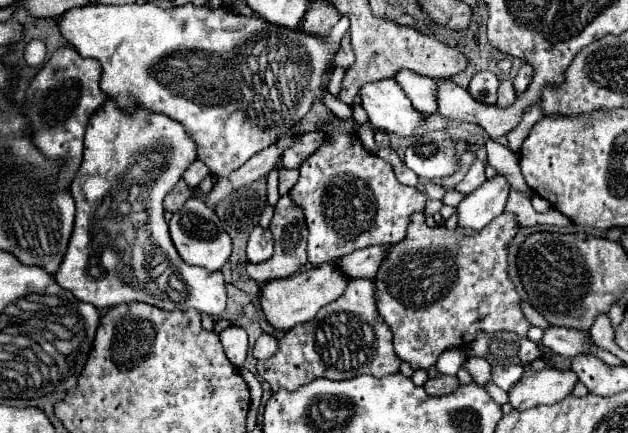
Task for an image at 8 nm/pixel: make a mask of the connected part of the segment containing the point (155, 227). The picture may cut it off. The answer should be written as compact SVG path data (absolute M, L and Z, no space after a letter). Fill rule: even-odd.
M107 98L105 104L93 112L93 116L87 124L85 156L83 156L81 168L77 172L77 178L73 178L73 182L71 182L71 194L75 198L77 214L75 214L75 228L73 228L73 236L71 236L65 260L59 268L59 272L55 274L57 284L61 288L73 292L73 296L79 302L89 302L95 308L111 308L111 306L117 306L123 302L147 302L147 304L153 304L163 310L195 308L201 314L219 316L225 310L225 300L227 300L223 274L219 270L209 272L205 268L185 264L171 242L169 228L163 218L165 194L179 182L183 172L195 160L197 160L197 146L195 146L193 138L187 134L185 126L181 126L179 122L175 122L173 118L169 118L165 114L155 114L149 110L145 112L143 108L135 108L131 114L123 112L115 104L115 100ZM153 146L167 148L167 166L161 170L161 174L157 174L153 178L153 184L149 186L149 190L143 192L143 196L145 196L143 204L131 204L129 216L117 214L117 208L109 210L105 204L113 204L111 190L121 186L121 182L125 180L125 172L141 158L141 154L145 150L149 150Z

